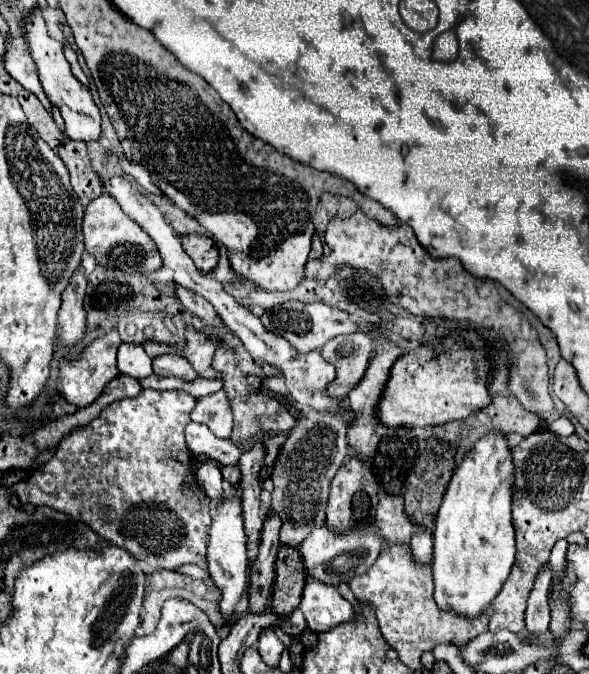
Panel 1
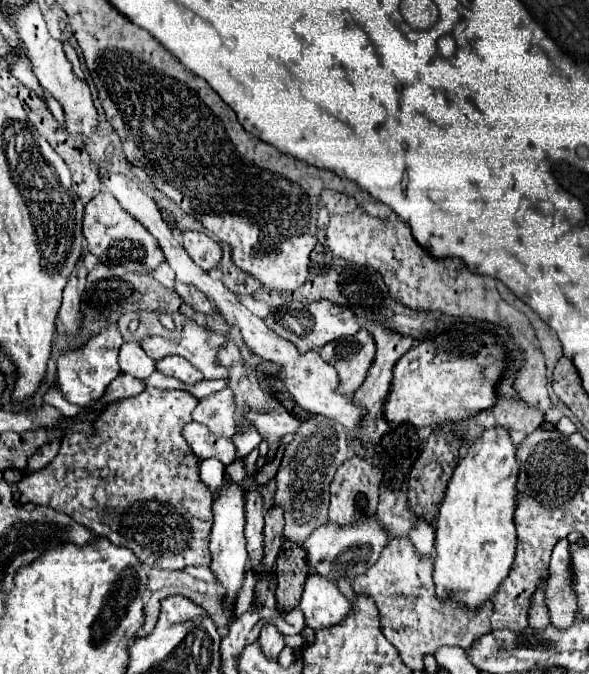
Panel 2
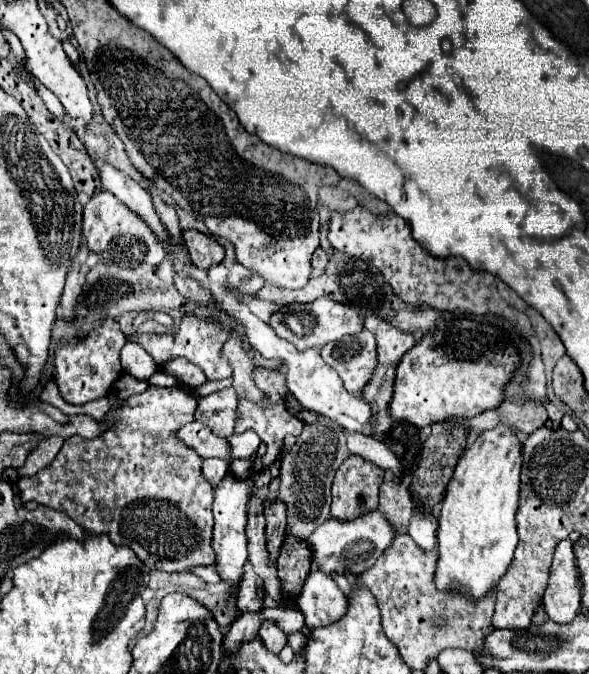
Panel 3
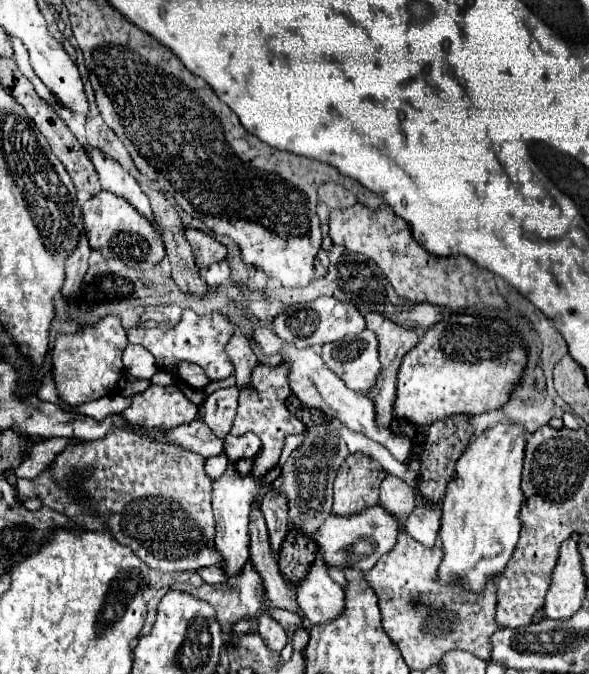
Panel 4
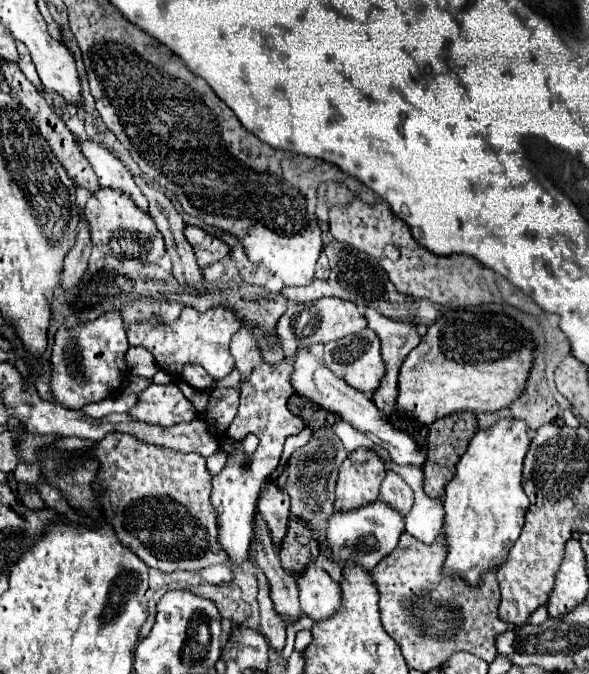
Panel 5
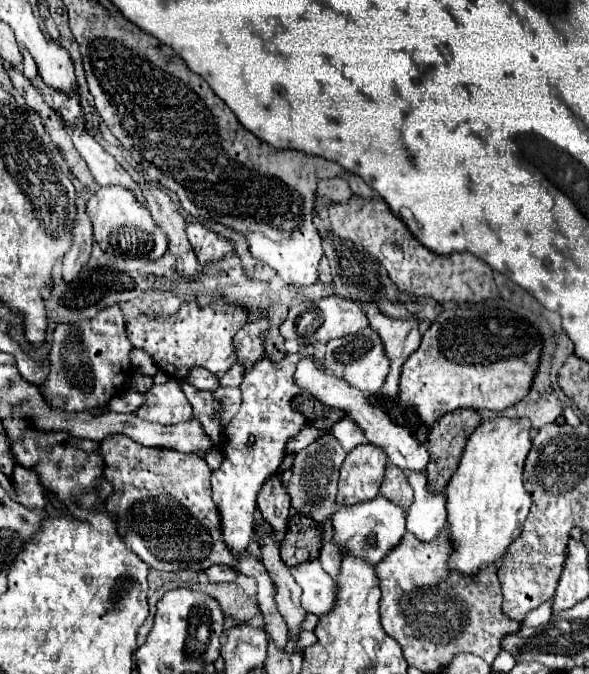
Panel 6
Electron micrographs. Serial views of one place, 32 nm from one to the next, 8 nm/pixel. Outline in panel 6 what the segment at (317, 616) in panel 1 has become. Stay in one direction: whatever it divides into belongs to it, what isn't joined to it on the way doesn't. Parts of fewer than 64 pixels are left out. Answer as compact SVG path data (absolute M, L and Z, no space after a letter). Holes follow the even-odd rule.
M318 560L312 562L302 562L300 566L292 566L290 568L294 580L298 582L298 586L302 588L302 608L308 614L316 614L316 616L326 616L332 610L332 604L336 602L336 582L322 570Z

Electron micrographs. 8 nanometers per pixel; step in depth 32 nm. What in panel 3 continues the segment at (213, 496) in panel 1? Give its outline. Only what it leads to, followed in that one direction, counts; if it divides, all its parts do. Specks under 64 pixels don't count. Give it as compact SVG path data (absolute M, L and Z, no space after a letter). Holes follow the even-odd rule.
M208 458L208 460L204 460L202 472L204 472L206 480L210 480L210 484L216 486L216 482L220 482L224 478L224 474L228 472L228 462L222 458Z

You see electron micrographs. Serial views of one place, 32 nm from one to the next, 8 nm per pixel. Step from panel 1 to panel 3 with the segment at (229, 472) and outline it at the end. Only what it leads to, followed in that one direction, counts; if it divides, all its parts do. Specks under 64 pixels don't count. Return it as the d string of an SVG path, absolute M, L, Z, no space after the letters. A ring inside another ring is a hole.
M235 459L229 464L229 472L239 480L247 479L252 469L253 463L249 459Z

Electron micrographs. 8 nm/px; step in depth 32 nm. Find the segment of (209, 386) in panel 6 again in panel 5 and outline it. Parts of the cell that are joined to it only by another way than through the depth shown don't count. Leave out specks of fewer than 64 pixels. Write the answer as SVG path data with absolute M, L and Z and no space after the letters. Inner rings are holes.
M194 364L188 366L188 368L184 368L184 376L182 378L184 378L184 382L192 384L198 390L212 390L214 384L216 384L216 380L204 368L194 366Z

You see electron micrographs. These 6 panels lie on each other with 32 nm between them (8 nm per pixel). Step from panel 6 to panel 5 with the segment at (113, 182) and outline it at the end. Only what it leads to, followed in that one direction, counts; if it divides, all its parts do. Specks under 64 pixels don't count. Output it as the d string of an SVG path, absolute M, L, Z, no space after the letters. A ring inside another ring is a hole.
M76 138L76 144L78 144L80 152L86 156L86 160L90 162L102 188L116 188L116 190L128 192L132 196L132 200L136 200L138 208L148 210L148 200L136 186L132 174L124 168L124 164L116 156L112 156L104 146L100 146L98 142L92 142L92 140Z

